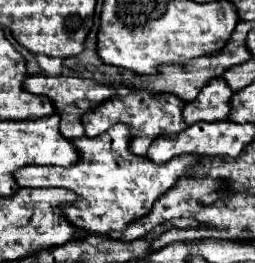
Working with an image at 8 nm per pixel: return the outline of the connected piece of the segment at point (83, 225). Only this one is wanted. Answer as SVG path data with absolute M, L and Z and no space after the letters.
M115 124L111 126L111 130L95 138L83 136L79 140L73 140L75 148L81 152L79 164L69 166L67 170L63 170L61 166L31 166L31 188L59 186L75 192L79 200L65 206L65 216L73 226L85 232L123 232L131 222L149 214L153 202L167 190L171 190L179 178L191 174L191 170L199 164L199 158L195 158L193 154L177 156L165 164L155 164L147 156L131 154L129 134L129 126Z

